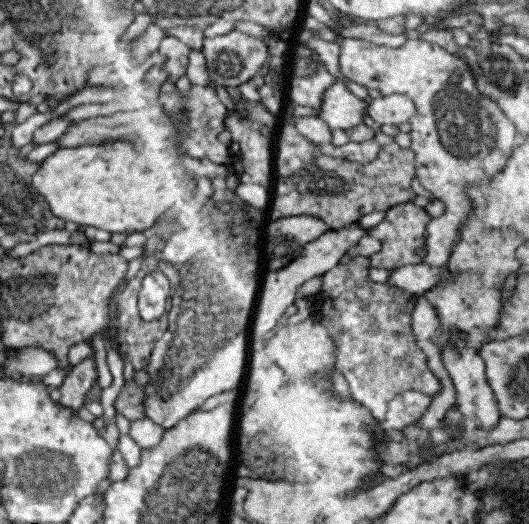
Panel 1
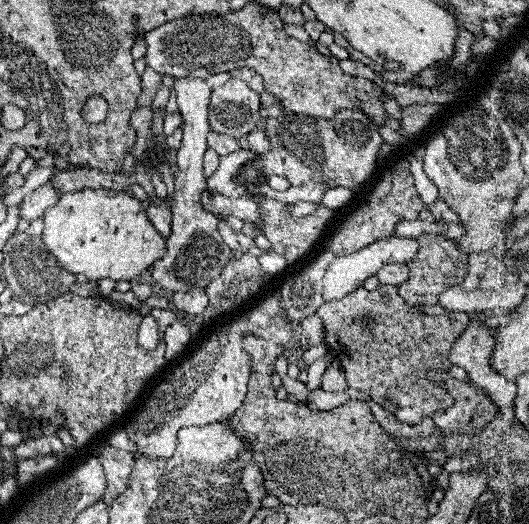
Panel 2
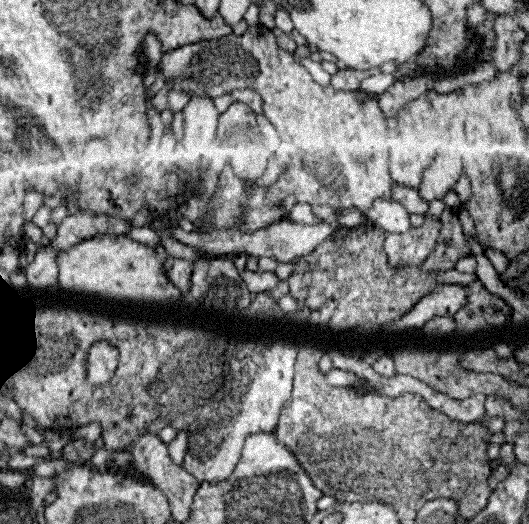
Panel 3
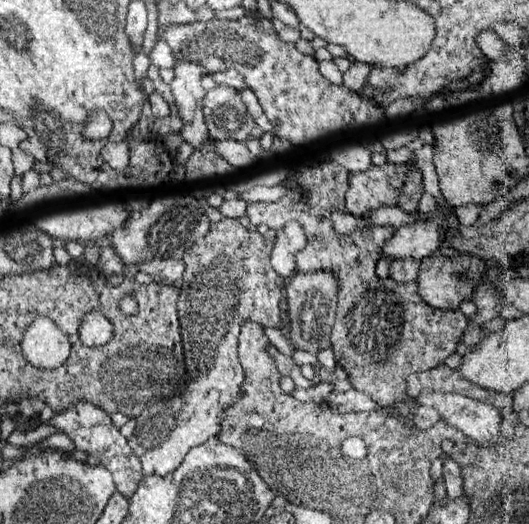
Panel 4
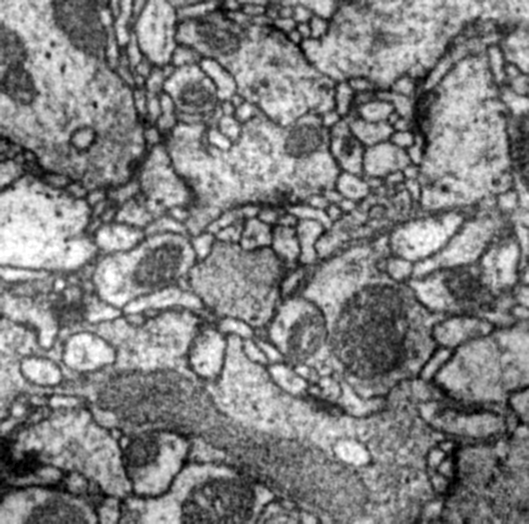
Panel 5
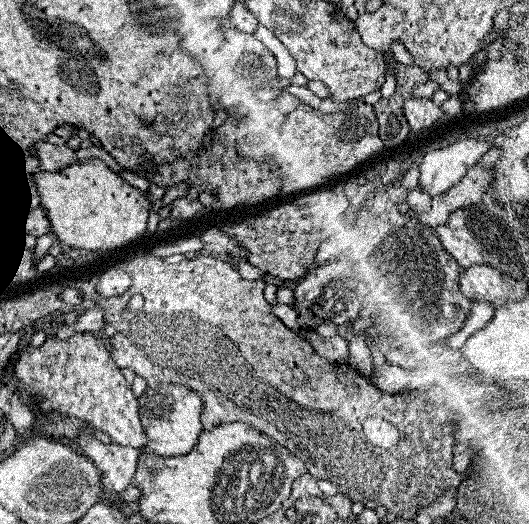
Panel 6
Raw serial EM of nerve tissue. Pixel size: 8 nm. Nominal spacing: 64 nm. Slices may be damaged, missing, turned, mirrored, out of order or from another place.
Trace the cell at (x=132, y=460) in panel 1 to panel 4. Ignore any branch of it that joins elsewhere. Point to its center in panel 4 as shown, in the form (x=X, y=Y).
(x=92, y=431)

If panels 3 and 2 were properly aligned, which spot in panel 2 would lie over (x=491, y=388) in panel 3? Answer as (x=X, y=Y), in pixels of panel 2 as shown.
(x=440, y=405)

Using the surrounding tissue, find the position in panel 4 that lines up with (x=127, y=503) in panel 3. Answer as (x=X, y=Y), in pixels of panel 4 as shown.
(x=75, y=479)

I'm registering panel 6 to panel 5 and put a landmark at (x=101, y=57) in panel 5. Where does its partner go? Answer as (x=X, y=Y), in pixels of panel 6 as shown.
(x=169, y=40)

